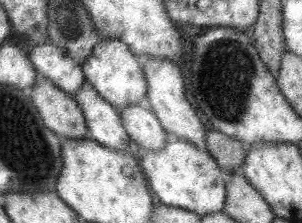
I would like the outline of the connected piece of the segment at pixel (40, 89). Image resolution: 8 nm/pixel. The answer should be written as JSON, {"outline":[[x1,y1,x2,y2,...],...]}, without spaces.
{"outline":[[43,76,29,91,39,117,51,132,63,139,87,138,86,121,73,95,63,92]]}

